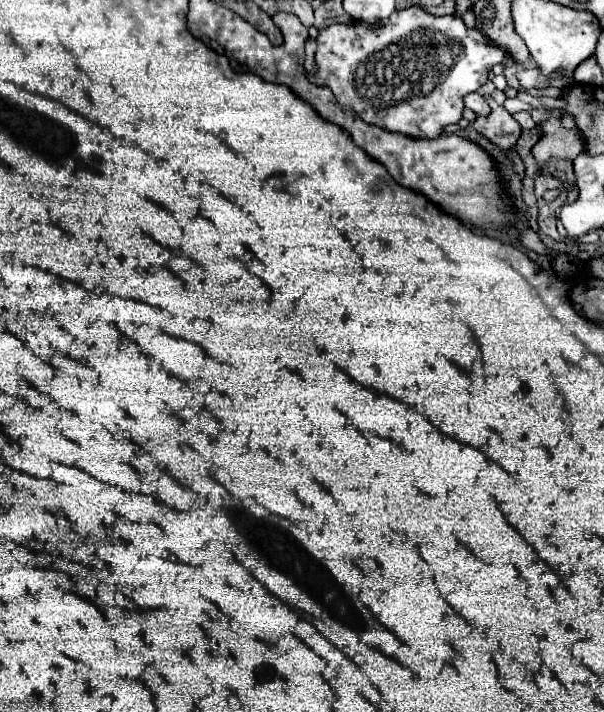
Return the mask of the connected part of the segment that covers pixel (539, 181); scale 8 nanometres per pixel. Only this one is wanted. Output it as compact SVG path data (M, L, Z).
M539 175L539 177L535 179L535 191L537 191L537 201L539 201L539 211L541 211L541 213L543 213L543 205L545 205L543 193L545 193L547 189L561 189L561 187L563 187L563 183L557 181L557 179L551 177L551 175Z

